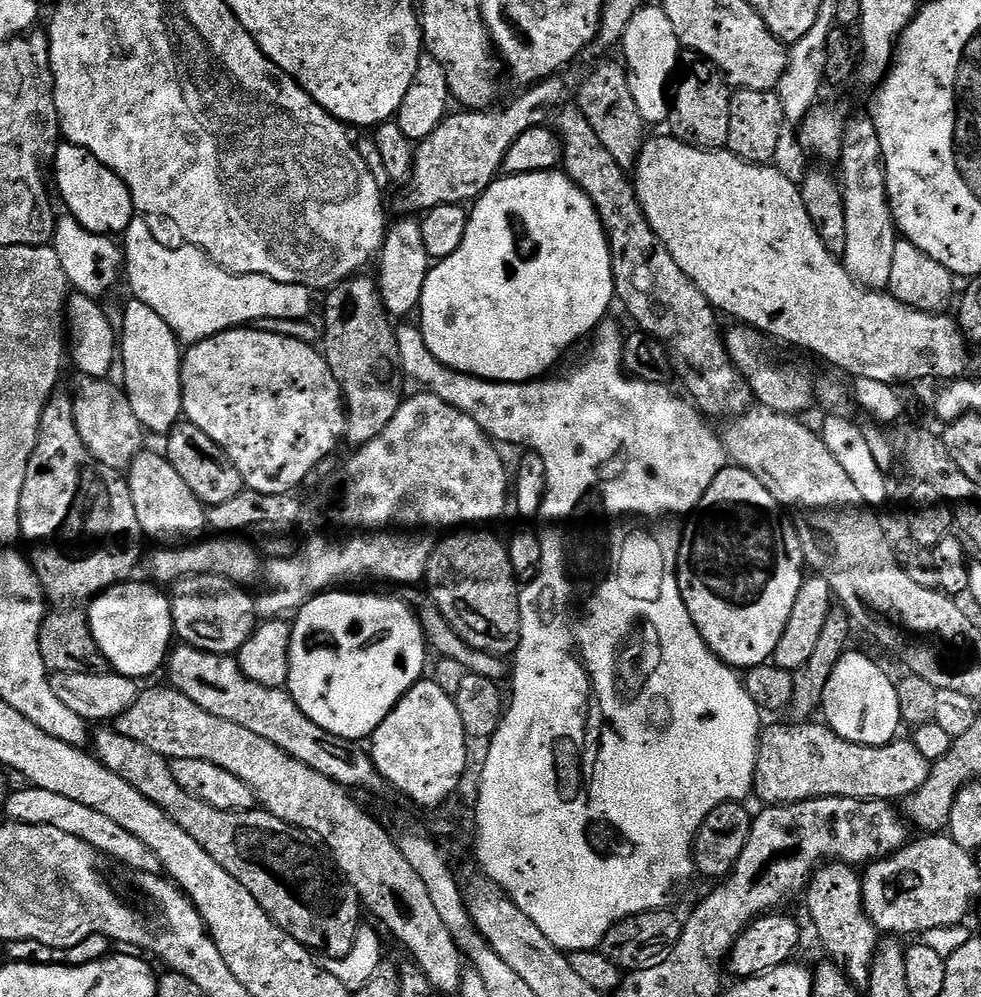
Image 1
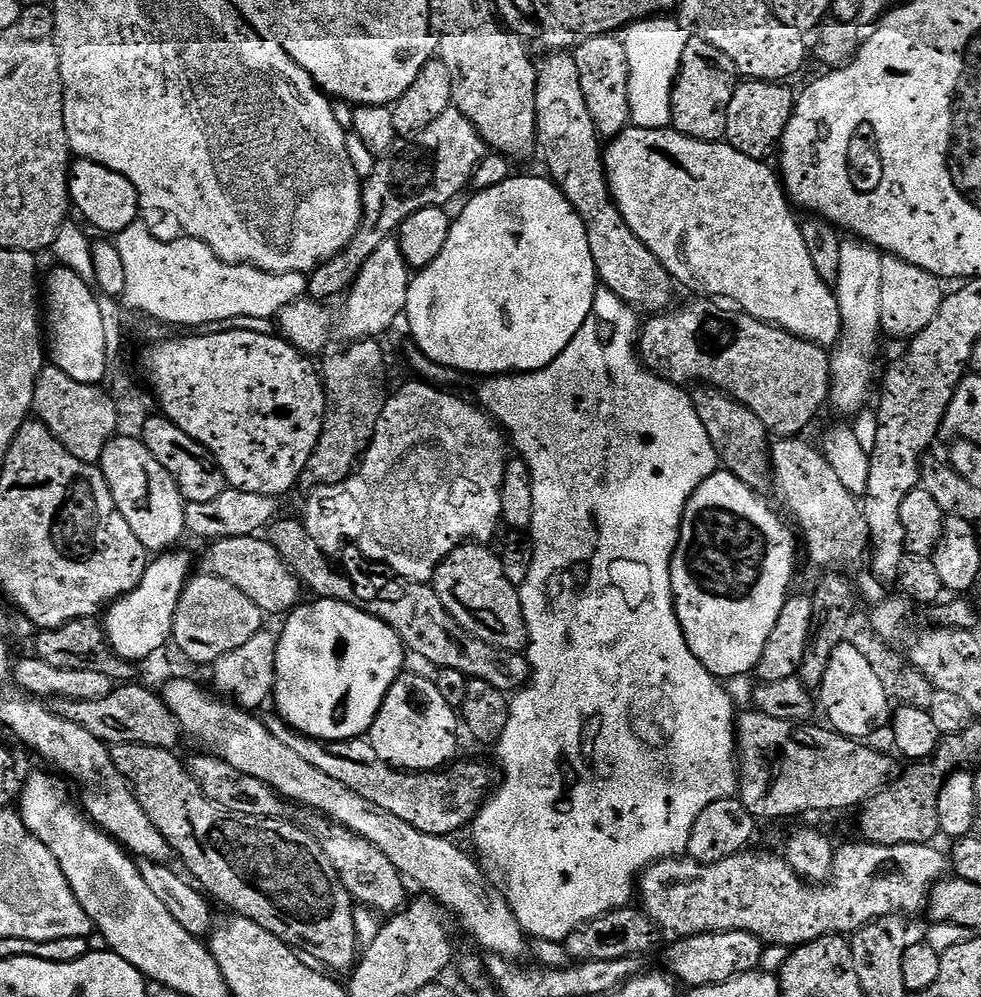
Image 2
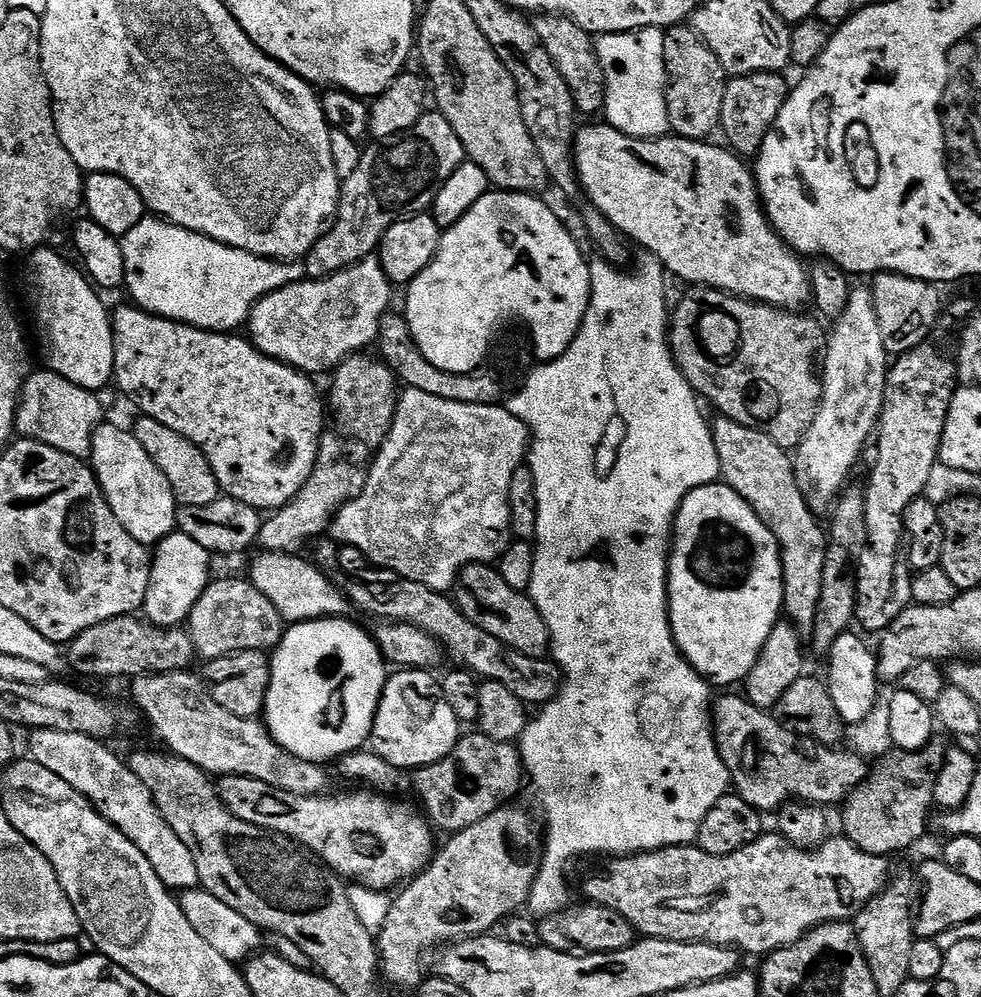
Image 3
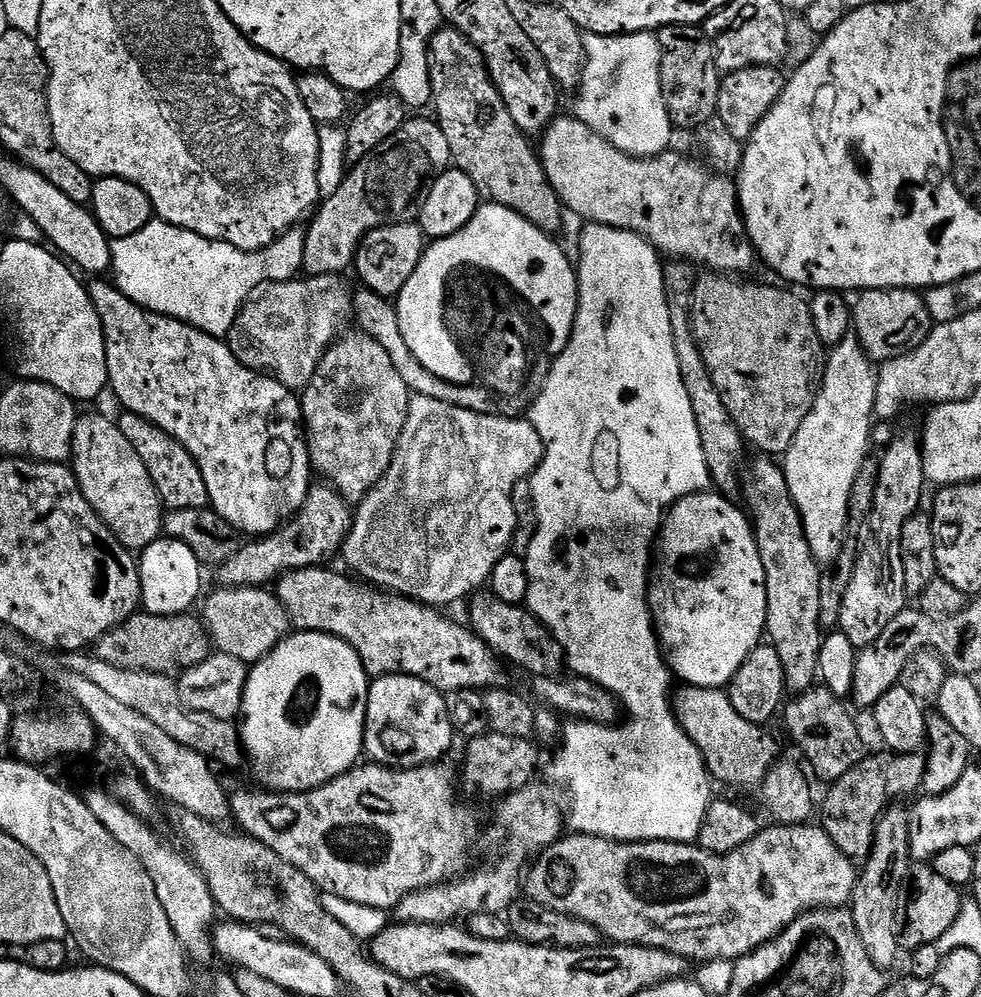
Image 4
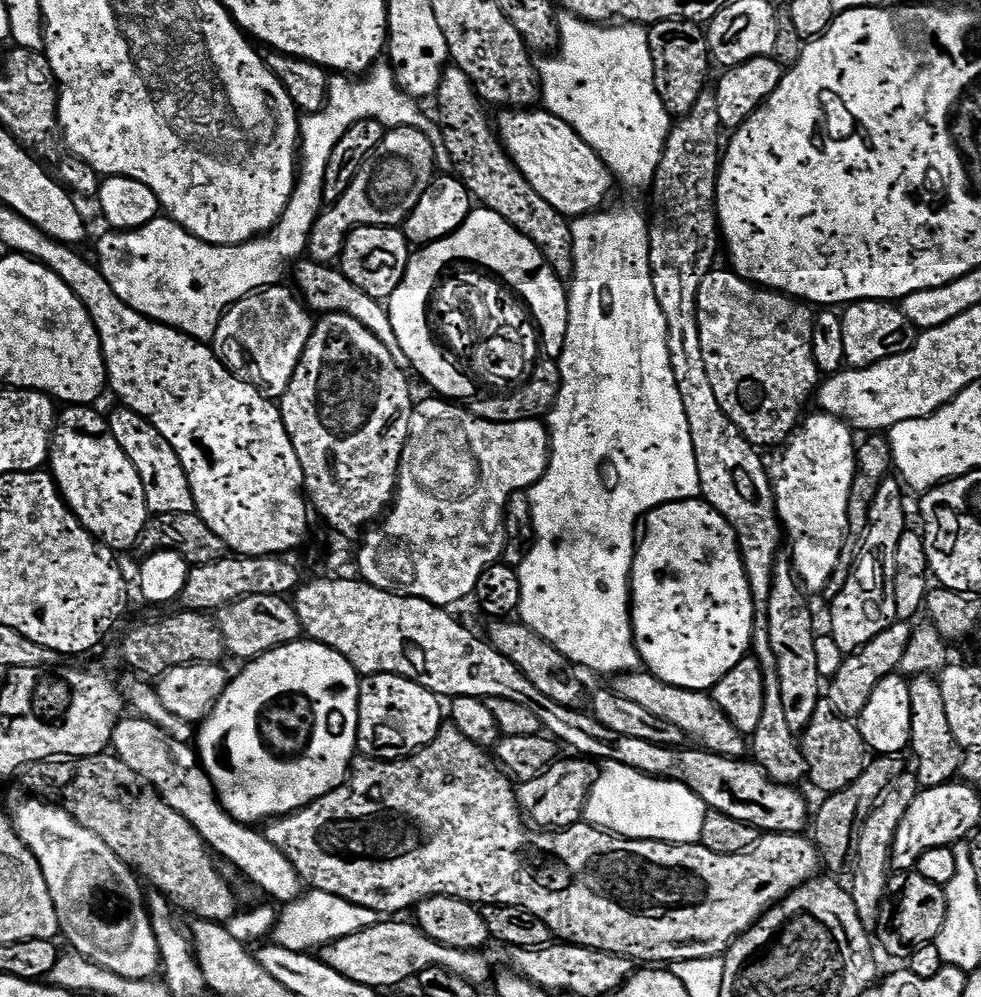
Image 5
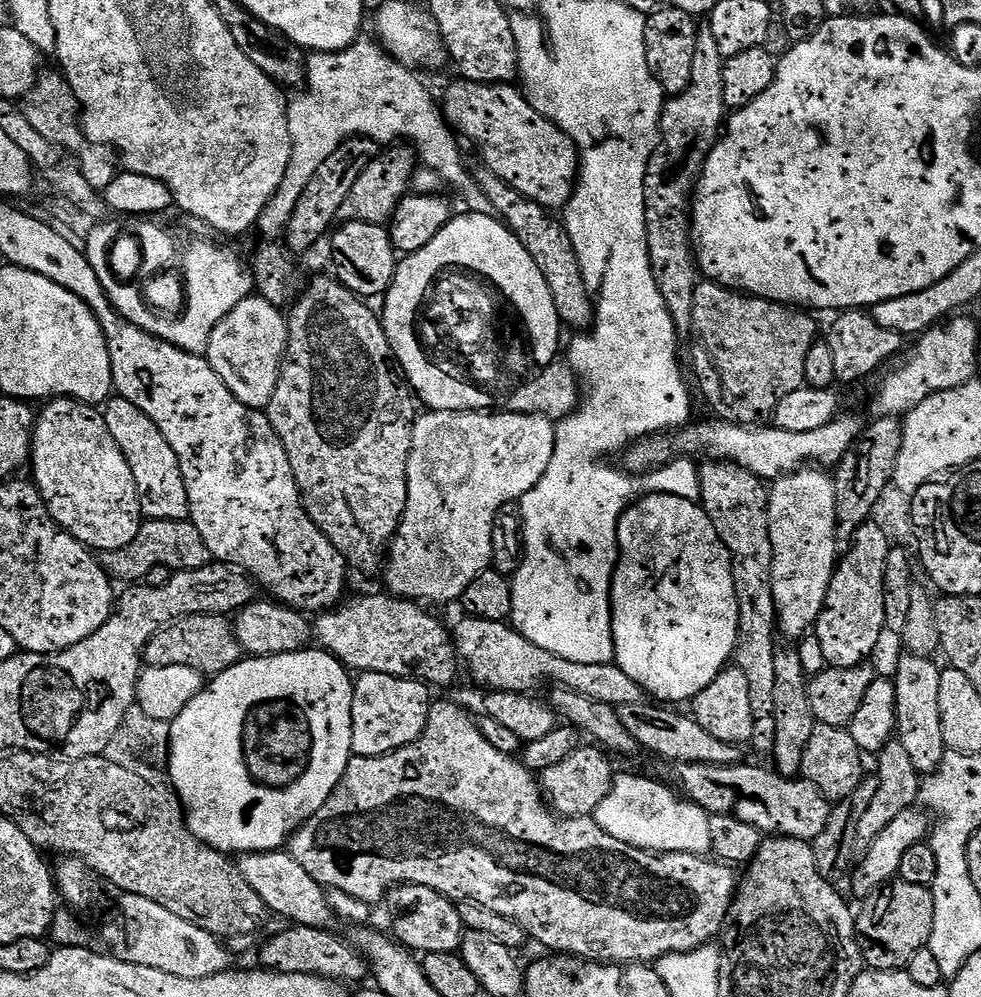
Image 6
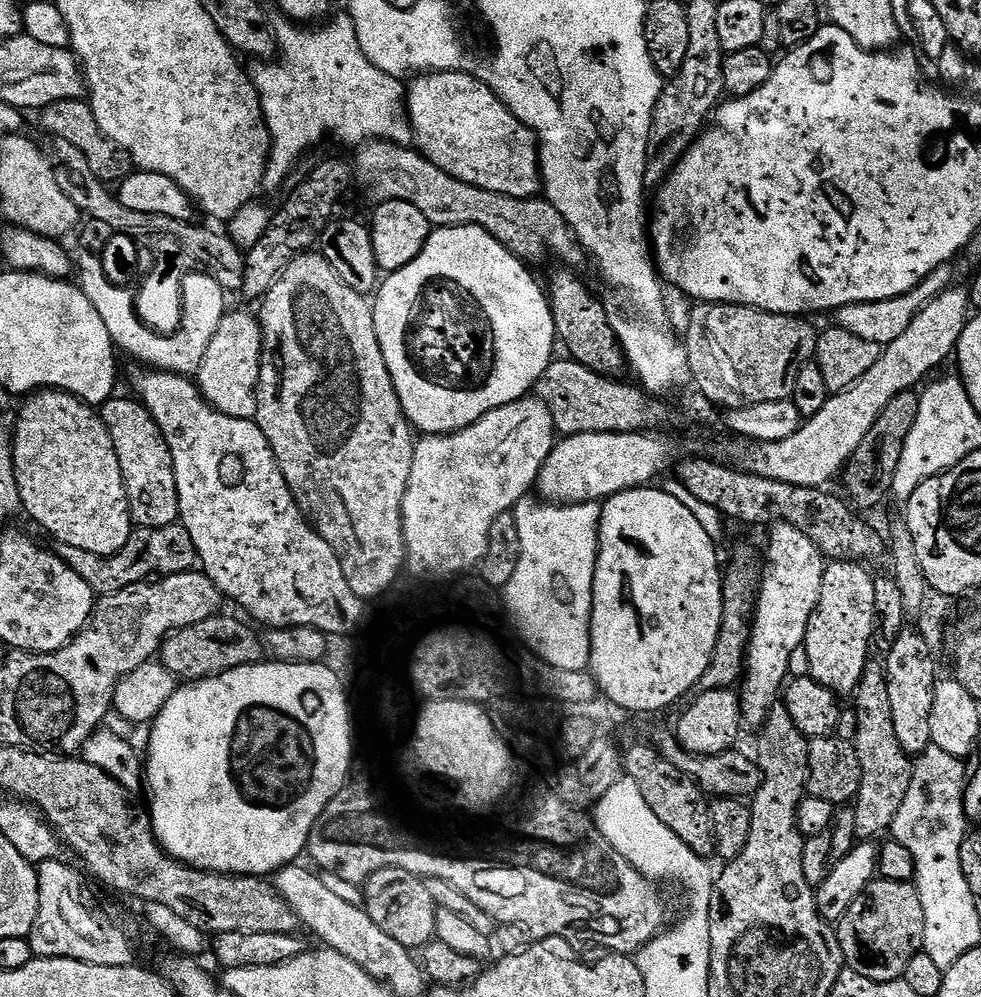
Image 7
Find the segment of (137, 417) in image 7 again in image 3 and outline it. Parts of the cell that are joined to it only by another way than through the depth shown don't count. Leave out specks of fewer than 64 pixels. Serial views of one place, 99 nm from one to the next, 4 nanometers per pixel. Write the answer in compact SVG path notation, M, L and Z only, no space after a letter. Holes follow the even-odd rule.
M143 414L137 415L137 417L134 431L138 442L142 442L142 448L150 454L150 458L162 470L162 474L166 474L176 495L177 505L210 506L210 502L221 499L220 482L214 474L206 454L198 445L154 418Z

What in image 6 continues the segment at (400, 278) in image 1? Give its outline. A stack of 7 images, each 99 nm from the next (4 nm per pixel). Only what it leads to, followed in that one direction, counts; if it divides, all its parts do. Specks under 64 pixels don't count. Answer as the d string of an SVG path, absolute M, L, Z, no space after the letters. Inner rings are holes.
M253 294L238 302L238 306L234 306L234 310L218 322L214 334L210 334L206 359L238 402L264 410L270 398L274 398L287 345L288 321L285 313L277 305L263 300L259 294Z

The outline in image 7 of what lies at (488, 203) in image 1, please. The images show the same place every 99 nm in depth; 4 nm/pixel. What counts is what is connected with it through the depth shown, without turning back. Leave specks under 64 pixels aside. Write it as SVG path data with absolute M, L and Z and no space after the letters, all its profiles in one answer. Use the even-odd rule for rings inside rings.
M463 224L453 228L436 228L428 235L424 249L418 254L418 258L414 258L414 262L383 277L375 293L376 300L374 299L372 304L374 334L386 370L392 375L392 386L400 398L404 417L413 429L424 434L459 432L461 428L468 428L481 420L490 410L525 399L551 369L548 367L552 364L552 351L558 348L552 306L541 281L539 284L528 268L531 267L525 261L519 260L509 248L502 246L502 242L498 242L489 232L473 224ZM428 276L452 276L452 280L460 280L460 284L474 286L481 294L484 311L492 315L492 354L488 357L490 364L466 366L462 362L429 362L428 336L418 336L416 314L422 312L422 308L428 308L440 310L440 318L446 318L446 322L454 324L454 320L458 318L452 318L450 314L450 310L454 310L454 294L450 294L448 282L442 282L442 286L424 286L424 280L428 280Z

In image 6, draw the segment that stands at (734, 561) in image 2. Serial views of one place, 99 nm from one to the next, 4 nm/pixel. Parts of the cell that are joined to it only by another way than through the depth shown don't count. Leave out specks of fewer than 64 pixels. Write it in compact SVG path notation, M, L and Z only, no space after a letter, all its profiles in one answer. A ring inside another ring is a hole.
M653 492L641 496L632 507L620 516L618 522L618 546L620 561L616 563L616 573L612 579L612 633L614 634L614 663L638 686L644 689L649 697L668 706L680 706L680 703L691 702L698 693L706 690L718 674L729 667L736 650L738 638L738 594L734 594L734 574L732 573L732 555L726 550L726 542L718 538L718 530L714 530L714 522L706 514L706 510L695 500L678 498L670 494Z

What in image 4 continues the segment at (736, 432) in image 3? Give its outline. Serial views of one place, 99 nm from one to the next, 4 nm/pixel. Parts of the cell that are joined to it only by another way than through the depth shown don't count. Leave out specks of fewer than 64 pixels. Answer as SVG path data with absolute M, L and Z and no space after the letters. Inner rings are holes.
M760 459L764 460L754 461L752 469L749 472L747 469L746 483L742 488L745 500L743 503L754 521L758 550L762 554L762 570L766 570L766 636L772 648L778 650L778 658L782 658L785 689L789 693L799 694L808 691L817 683L820 671L822 629L818 618L818 597L822 565L814 558L814 554L810 550L810 542L806 540L806 530L802 526L802 518L790 498L783 467L775 459Z

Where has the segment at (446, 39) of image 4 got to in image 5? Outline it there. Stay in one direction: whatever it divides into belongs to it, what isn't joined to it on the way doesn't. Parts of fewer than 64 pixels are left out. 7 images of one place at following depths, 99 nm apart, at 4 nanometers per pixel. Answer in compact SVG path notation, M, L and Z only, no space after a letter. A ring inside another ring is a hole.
M448 66L441 78L440 88L434 95L434 102L440 107L438 127L444 139L443 151L456 163L455 175L465 186L477 205L502 214L521 234L530 238L544 255L544 261L561 278L572 274L572 230L569 217L564 216L546 198L538 195L538 190L526 182L526 178L514 166L512 159L500 143L493 121L488 120L489 109L480 95L472 87L472 80L462 70Z

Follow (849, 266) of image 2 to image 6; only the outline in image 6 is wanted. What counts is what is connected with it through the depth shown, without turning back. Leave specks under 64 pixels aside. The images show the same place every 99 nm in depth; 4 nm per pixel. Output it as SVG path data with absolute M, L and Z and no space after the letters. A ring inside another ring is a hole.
M805 466L797 472L791 472L789 476L781 476L771 485L768 494L770 542L774 546L772 581L774 582L776 623L783 635L785 632L788 636L796 636L795 638L803 637L822 614L828 587L838 563L838 552L836 556L836 536L838 537L836 482L829 473L827 476L824 472L827 471L820 466Z

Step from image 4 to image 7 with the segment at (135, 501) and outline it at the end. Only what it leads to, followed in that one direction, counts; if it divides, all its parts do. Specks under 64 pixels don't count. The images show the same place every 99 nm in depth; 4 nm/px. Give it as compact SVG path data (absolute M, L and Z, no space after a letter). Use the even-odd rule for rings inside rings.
M37 390L27 397L28 400L20 408L20 413L14 416L14 431L12 434L12 461L18 480L18 494L20 495L20 507L40 528L45 528L56 544L66 546L78 546L78 550L86 550L90 554L99 556L112 556L132 537L134 525L132 515L128 509L128 499L126 498L126 486L122 478L122 466L118 466L118 454L114 454L114 442L106 430L106 426L100 421L99 411L91 404L85 404L83 400L72 396L68 392L59 390Z

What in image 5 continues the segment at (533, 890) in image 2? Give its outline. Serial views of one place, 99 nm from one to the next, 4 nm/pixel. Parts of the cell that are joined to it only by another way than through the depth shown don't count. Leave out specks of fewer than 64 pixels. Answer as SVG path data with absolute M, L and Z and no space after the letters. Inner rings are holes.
M612 208L589 212L586 216L575 217L571 221L572 230L572 274L568 288L568 329L564 339L564 349L560 351L560 389L558 398L552 404L546 417L546 427L550 441L548 469L537 484L527 493L527 507L530 509L530 532L536 536L536 545L529 547L524 560L518 566L522 598L518 609L518 619L534 634L546 638L573 665L592 672L612 672L623 674L637 671L641 667L640 655L636 649L636 639L632 633L632 563L636 557L638 529L648 513L658 506L694 500L700 496L698 482L698 462L694 458L694 442L690 438L690 422L686 422L686 410L682 410L682 394L678 394L678 382L674 382L674 370L670 370L670 350L666 318L662 318L662 306L654 294L654 282L650 278L650 242L647 220L636 208ZM605 763L592 781L583 819L595 828L625 838L651 838L667 844L698 844L702 822L710 811L682 782L647 776L630 766Z

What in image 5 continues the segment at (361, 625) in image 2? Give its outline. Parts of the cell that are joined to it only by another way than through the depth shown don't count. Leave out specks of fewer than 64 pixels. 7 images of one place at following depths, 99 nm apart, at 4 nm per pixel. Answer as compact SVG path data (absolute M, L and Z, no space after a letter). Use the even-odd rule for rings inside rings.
M301 638L292 644L270 650L254 660L247 661L241 668L244 669L237 676L235 673L229 679L222 698L218 698L210 714L199 725L194 736L194 748L198 753L200 767L211 778L223 807L238 823L256 826L259 825L259 820L271 822L279 817L292 815L299 808L305 808L308 804L313 804L315 800L320 800L326 794L330 794L339 784L348 779L350 765L358 752L356 735L358 734L358 706L362 691L362 685L360 685L362 677L349 660L342 658L342 654L338 654L338 650L330 650L330 646L322 646L316 640L307 638Z

